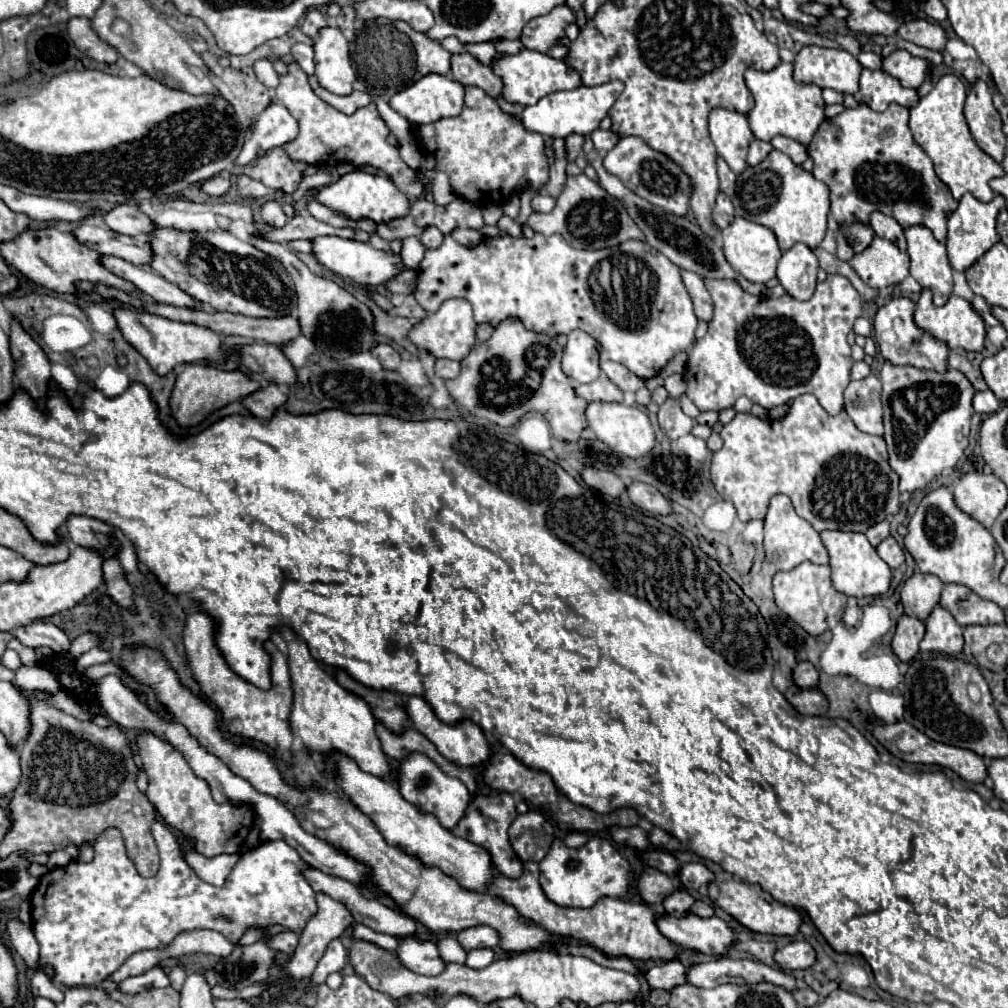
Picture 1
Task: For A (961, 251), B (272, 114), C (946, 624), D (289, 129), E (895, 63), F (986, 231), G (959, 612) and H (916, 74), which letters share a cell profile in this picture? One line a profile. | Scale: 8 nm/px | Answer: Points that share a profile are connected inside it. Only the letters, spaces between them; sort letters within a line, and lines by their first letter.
A F
B D
C
E H
G

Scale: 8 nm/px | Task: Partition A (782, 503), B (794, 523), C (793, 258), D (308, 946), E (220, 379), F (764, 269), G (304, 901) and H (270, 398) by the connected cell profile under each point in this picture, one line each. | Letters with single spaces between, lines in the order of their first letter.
A B
C
D
E
F
G
H

